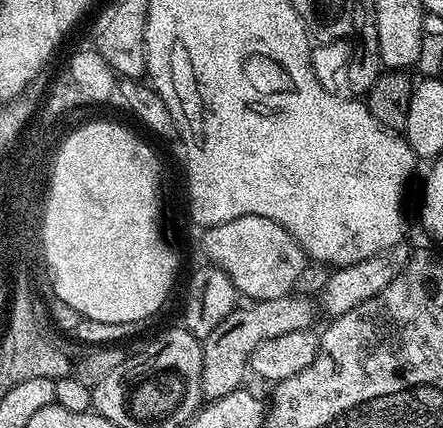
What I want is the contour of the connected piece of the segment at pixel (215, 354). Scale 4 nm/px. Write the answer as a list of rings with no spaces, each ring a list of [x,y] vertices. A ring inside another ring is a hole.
[[[290,295],[279,299],[254,301],[248,307],[238,307],[219,325],[211,335],[203,341],[203,383],[202,394],[206,398],[216,399],[231,391],[242,388],[241,381],[247,377],[249,360],[259,347],[259,343],[267,343],[267,339],[275,339],[279,335],[287,335],[291,331],[313,329],[316,326],[319,305],[309,297]]]

